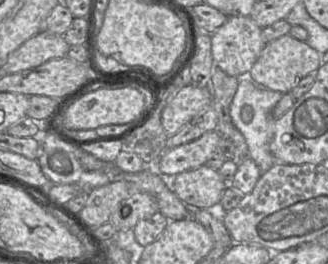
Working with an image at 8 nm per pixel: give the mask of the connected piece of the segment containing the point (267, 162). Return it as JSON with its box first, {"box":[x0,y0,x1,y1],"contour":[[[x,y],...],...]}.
{"box":[230,77,282,174],"contour":[[[243,77],[239,79],[237,91],[230,106],[232,122],[244,136],[248,146],[249,157],[254,160],[262,174],[277,163],[270,149],[270,143],[275,133],[275,122],[277,120],[274,119],[272,110],[282,96],[281,92],[270,90],[256,84],[248,77]]]}

